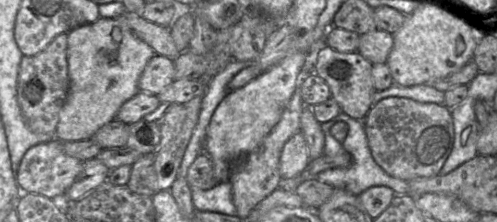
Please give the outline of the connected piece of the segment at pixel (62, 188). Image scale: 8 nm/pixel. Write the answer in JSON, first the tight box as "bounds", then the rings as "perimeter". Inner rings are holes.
{"bounds":[17,140,83,201],"perimeter":[[[54,140],[37,144],[24,154],[17,172],[17,184],[22,193],[36,193],[59,201],[79,176],[83,162],[67,155],[62,148],[62,141]]]}

